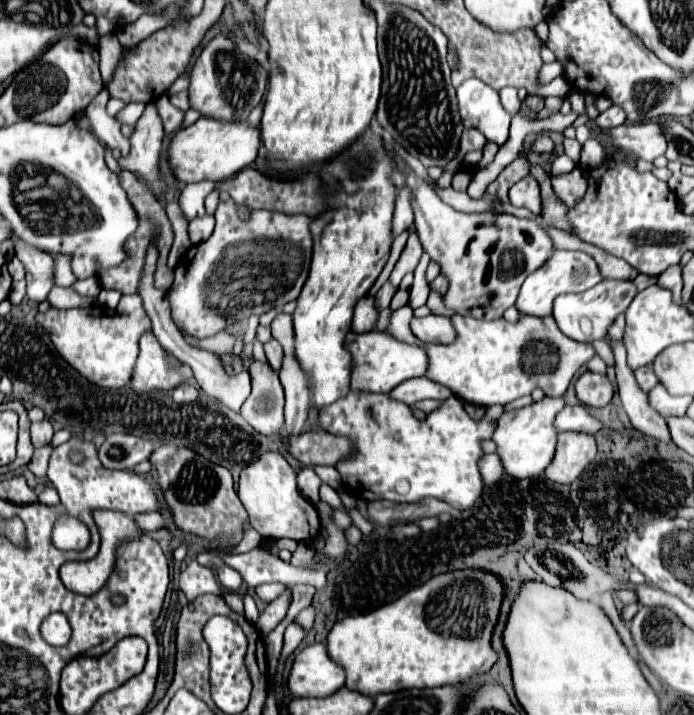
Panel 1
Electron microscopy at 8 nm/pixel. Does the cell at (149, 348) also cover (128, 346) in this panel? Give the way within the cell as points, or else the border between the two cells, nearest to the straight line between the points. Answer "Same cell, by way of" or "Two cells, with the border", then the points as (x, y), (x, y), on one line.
Two cells, with the border (130, 385), (134, 374), (134, 367), (137, 358), (139, 357), (140, 339), (142, 338), (142, 335), (144, 333), (151, 332)

